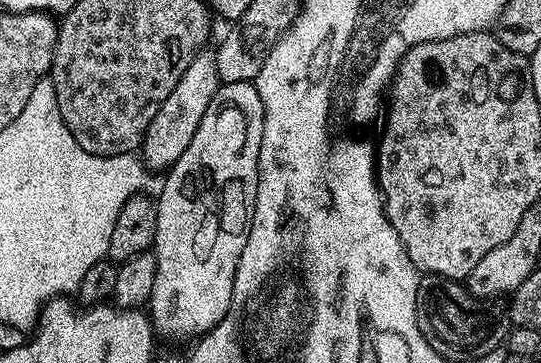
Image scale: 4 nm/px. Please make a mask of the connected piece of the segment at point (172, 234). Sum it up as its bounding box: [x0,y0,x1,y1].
[148,81,264,341]

